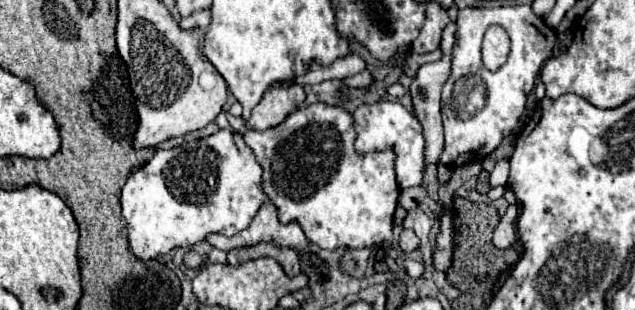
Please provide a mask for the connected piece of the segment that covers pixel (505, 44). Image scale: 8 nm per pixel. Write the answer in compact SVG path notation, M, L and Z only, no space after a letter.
M489 26L483 38L483 64L493 72L501 68L509 54L509 36L501 26Z

